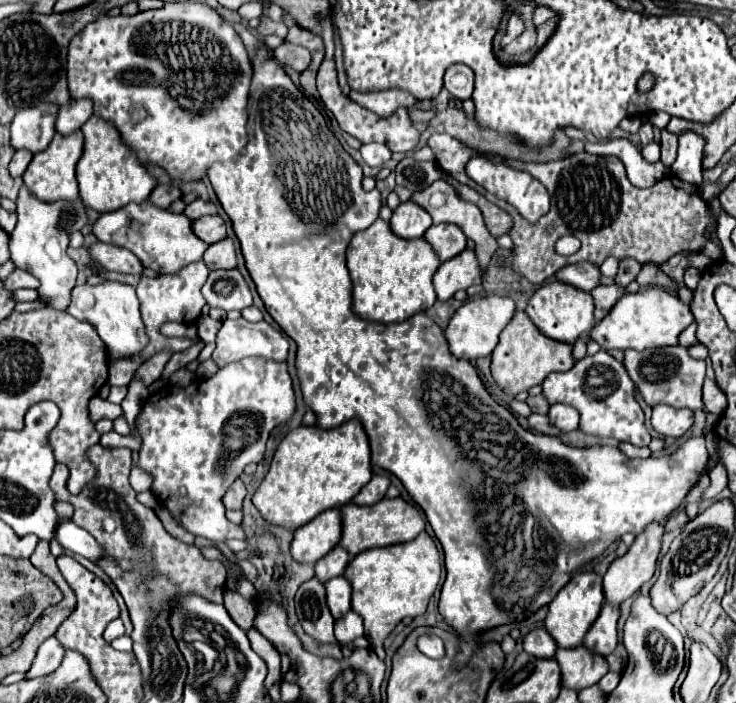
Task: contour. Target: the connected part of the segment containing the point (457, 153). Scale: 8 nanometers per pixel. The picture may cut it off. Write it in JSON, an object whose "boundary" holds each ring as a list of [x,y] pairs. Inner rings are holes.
{"boundary":[[[434,134],[434,136],[430,136],[428,146],[432,148],[438,166],[440,166],[446,174],[450,174],[452,178],[456,178],[460,184],[466,184],[466,186],[474,188],[474,190],[480,192],[482,196],[488,194],[488,192],[486,192],[482,186],[478,186],[476,182],[472,182],[470,178],[464,178],[464,176],[466,176],[466,174],[464,174],[464,164],[466,164],[466,160],[474,154],[474,150],[466,148],[462,142],[454,140],[454,138],[448,136],[448,134]]]}

